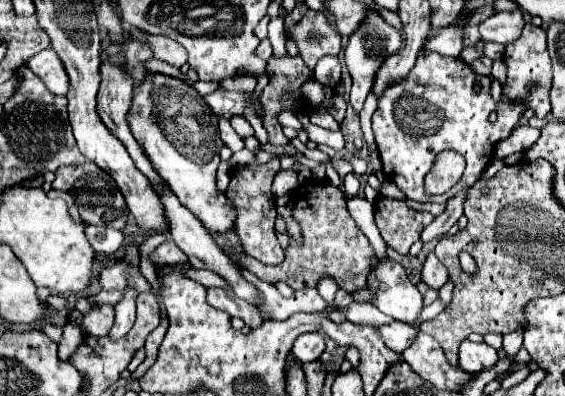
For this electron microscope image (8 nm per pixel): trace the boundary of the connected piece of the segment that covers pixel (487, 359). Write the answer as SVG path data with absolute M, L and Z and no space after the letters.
M463 340L459 346L459 366L471 374L493 368L497 364L497 360L499 360L497 352L485 342L475 344L475 342Z

